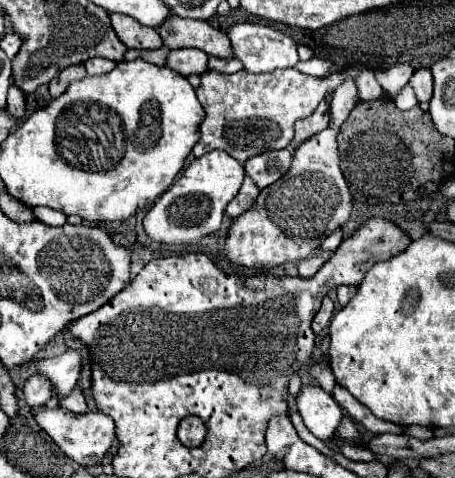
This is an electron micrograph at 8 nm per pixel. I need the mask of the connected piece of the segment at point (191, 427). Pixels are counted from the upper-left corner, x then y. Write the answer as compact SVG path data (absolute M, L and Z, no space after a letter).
M187 416L181 420L179 428L177 428L177 436L185 446L201 446L201 442L205 440L207 434L207 426L201 422L199 416Z

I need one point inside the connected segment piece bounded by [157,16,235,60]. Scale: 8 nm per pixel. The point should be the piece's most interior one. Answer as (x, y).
(179, 32)

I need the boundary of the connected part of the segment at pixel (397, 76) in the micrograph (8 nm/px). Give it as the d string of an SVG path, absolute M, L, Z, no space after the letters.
M397 64L391 66L387 70L377 70L375 78L381 84L383 90L387 90L389 98L395 98L397 92L409 82L409 78L413 76L413 68L409 64Z

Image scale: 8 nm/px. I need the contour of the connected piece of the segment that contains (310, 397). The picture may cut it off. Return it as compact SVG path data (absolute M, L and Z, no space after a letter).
M307 384L307 386L301 386L295 402L305 426L313 436L321 440L329 440L335 434L343 418L343 410L333 400L331 394L327 394L319 386Z

